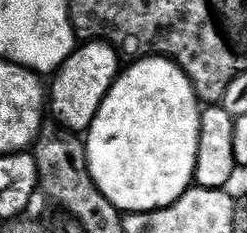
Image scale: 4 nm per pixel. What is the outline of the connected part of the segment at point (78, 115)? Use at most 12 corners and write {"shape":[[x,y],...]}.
{"shape":[[84,42],[51,77],[50,112],[87,133],[122,60]]}

